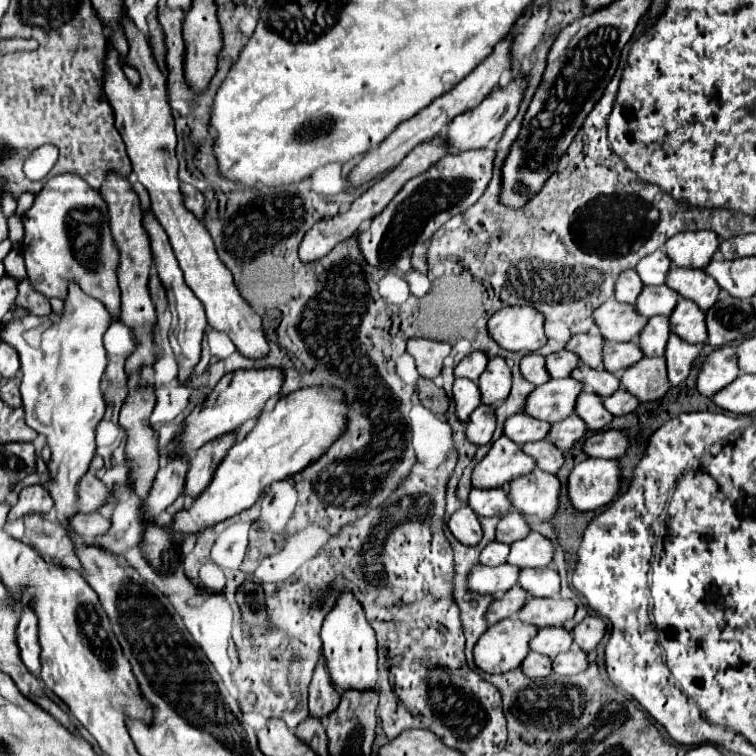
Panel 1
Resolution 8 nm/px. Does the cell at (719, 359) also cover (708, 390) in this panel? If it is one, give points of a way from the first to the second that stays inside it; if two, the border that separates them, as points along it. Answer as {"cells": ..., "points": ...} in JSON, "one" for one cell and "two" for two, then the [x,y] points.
{"cells":"one","points":[[718,375]]}

